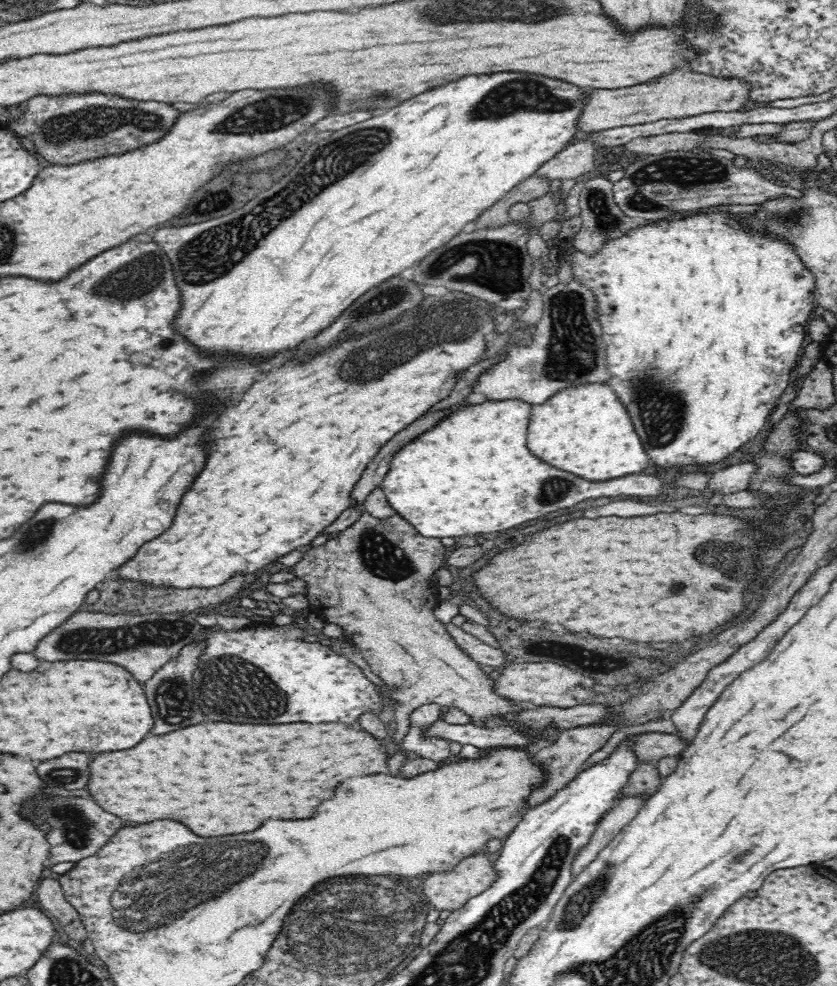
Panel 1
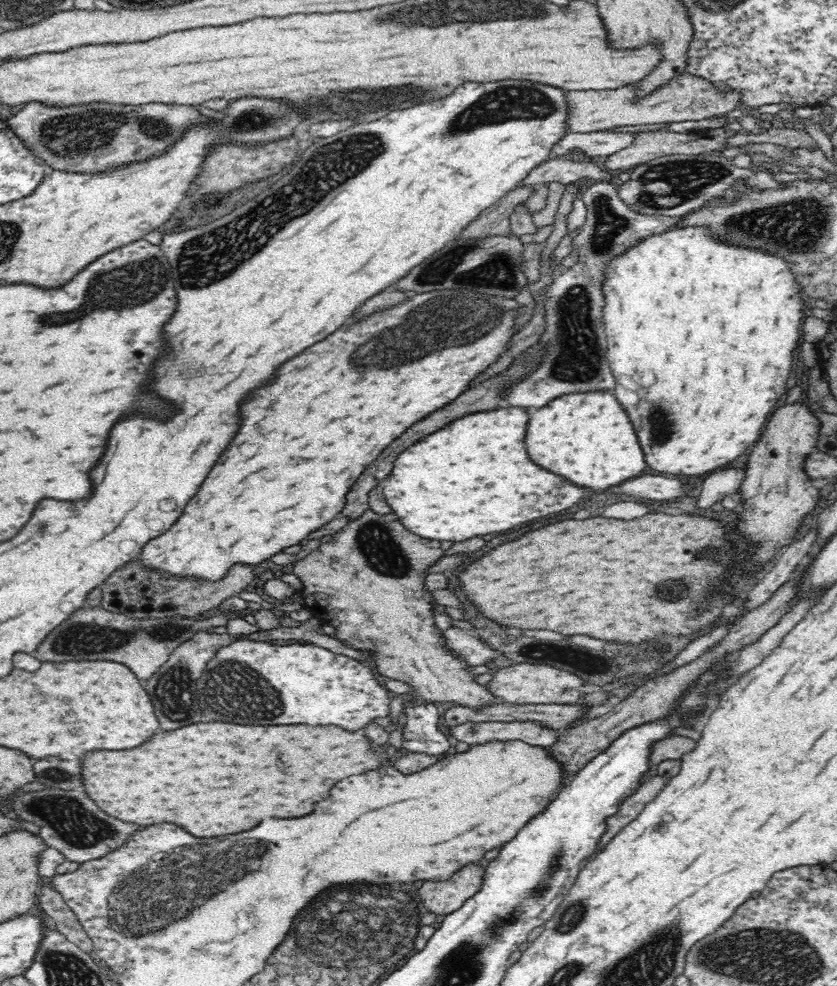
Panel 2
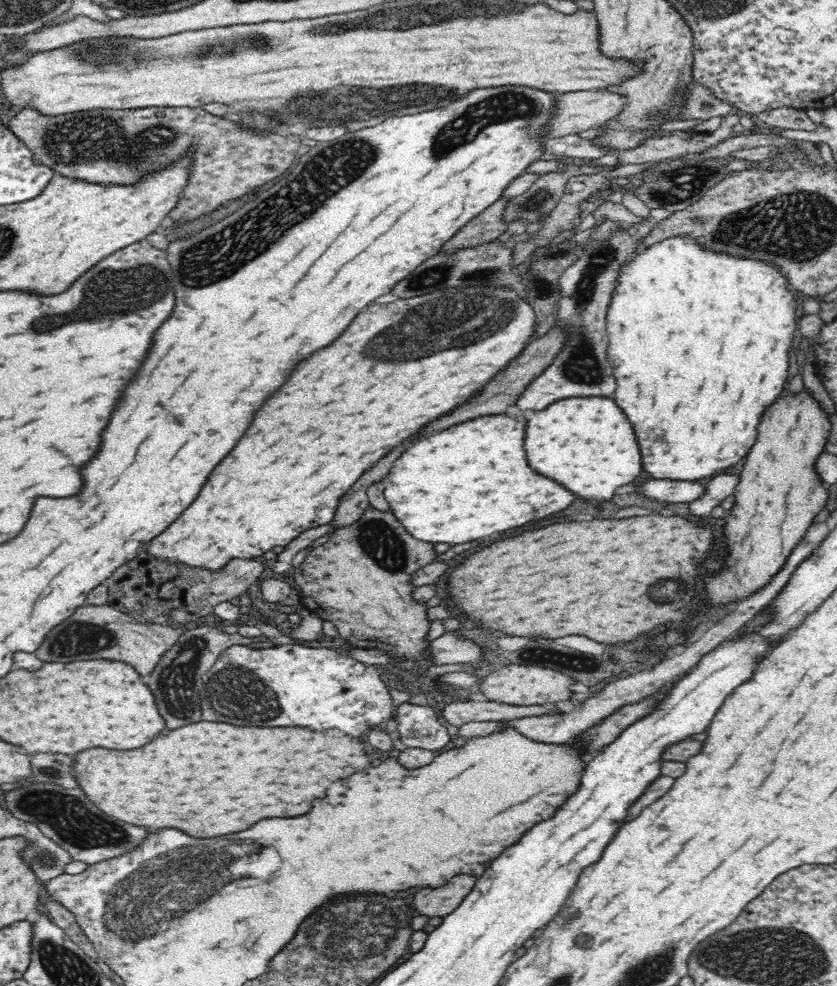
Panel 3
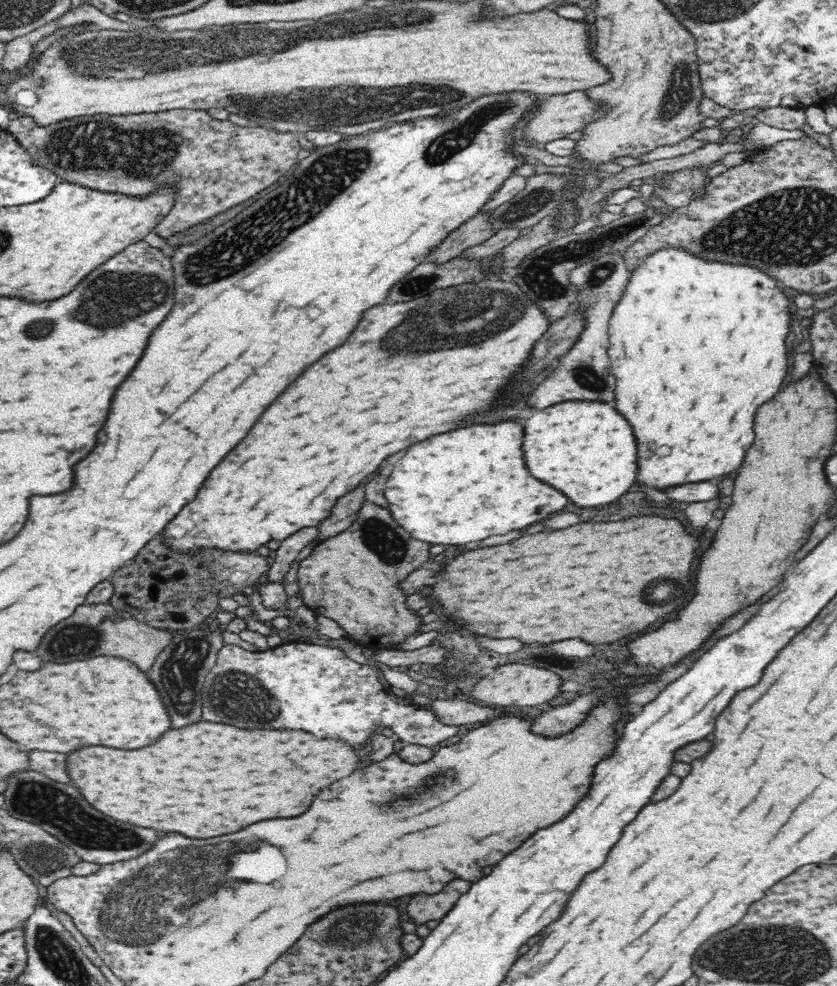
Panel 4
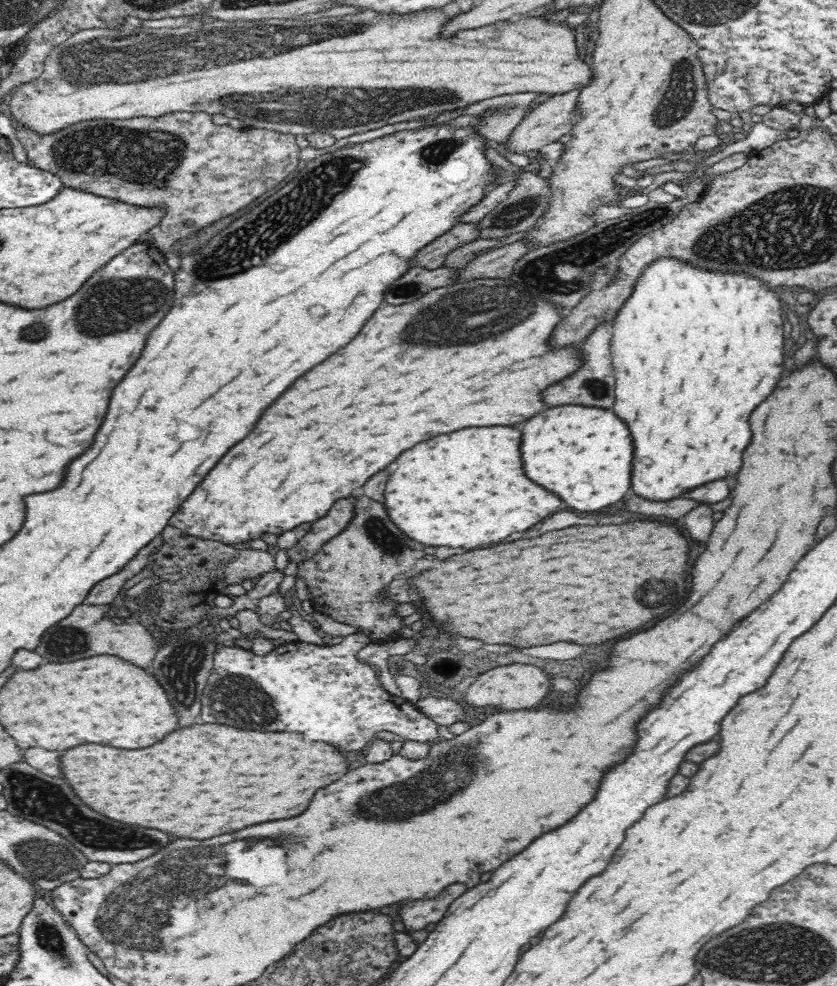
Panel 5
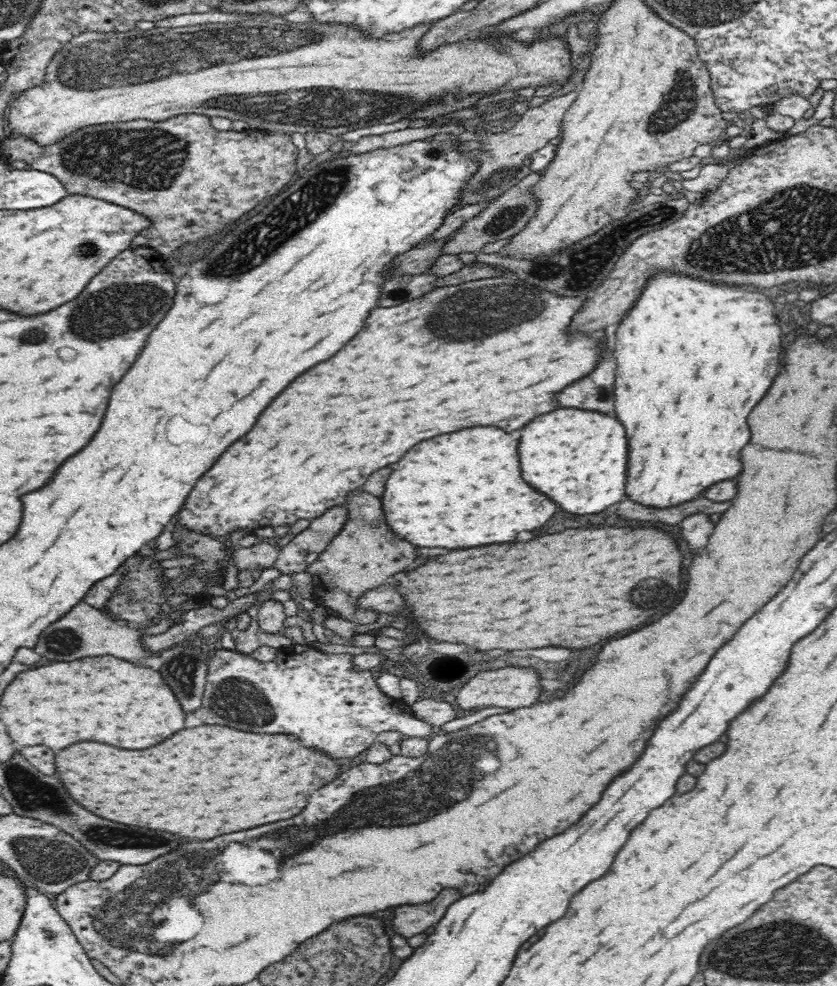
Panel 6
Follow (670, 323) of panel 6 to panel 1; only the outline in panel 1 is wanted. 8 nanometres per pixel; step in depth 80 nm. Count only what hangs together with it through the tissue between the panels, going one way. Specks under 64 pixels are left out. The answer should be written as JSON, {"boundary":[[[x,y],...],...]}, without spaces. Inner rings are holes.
{"boundary":[[[696,210],[696,212],[676,212],[668,218],[660,218],[658,221],[632,228],[622,236],[618,234],[618,238],[608,238],[594,254],[578,251],[573,242],[574,237],[556,237],[552,244],[552,249],[557,249],[556,262],[568,263],[571,266],[572,276],[576,277],[576,283],[586,287],[594,295],[596,313],[602,327],[601,337],[606,343],[605,364],[610,372],[610,386],[616,390],[618,398],[628,408],[650,460],[658,466],[682,468],[688,464],[695,466],[716,464],[719,460],[728,458],[732,452],[736,452],[742,444],[752,440],[764,428],[762,424],[766,424],[770,410],[774,408],[776,400],[784,394],[784,390],[790,384],[791,373],[794,372],[800,350],[809,342],[806,328],[812,318],[810,314],[818,304],[813,296],[813,290],[817,285],[816,277],[800,262],[798,254],[792,250],[788,242],[774,238],[770,234],[752,232],[750,228],[746,230],[742,226],[746,226],[746,223],[741,220],[740,214],[730,211],[698,212]]]}

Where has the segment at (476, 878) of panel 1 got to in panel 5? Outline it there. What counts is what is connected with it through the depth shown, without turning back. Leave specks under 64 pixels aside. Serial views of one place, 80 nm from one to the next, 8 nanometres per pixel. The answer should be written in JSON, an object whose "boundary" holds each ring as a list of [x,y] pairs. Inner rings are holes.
{"boundary":[[[461,882],[448,885],[436,898],[410,900],[402,906],[400,918],[407,928],[407,932],[420,930],[430,922],[438,922],[447,914],[448,908],[467,891],[467,886]]]}

